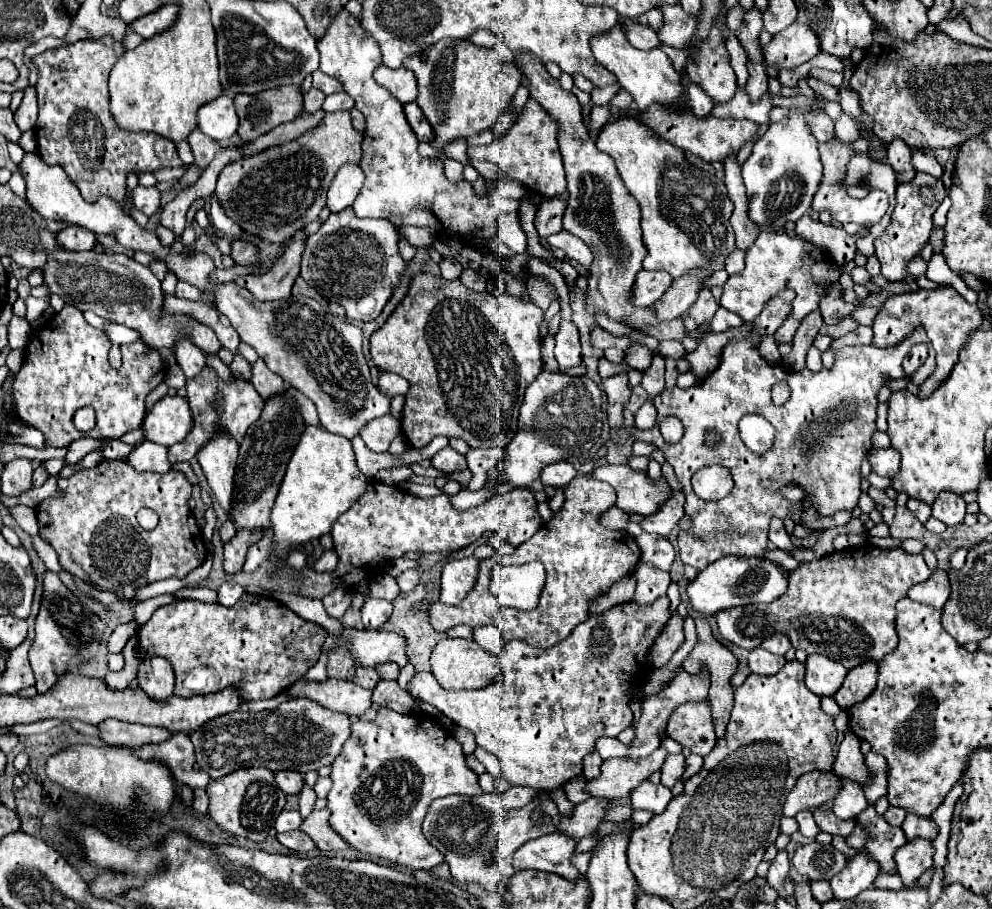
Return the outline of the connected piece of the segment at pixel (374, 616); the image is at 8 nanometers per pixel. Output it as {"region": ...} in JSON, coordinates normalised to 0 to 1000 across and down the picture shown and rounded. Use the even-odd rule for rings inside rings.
{"region":[[[371,657],[365,666],[365,690],[367,692],[383,692],[395,677],[395,663],[385,659]]]}

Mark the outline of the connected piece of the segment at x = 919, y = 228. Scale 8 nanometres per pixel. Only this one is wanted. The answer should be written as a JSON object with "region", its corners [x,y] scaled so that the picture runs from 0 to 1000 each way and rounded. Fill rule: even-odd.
{"region":[[[923,193],[921,199],[905,204],[903,230],[899,234],[899,245],[897,245],[895,254],[881,265],[883,281],[889,292],[887,300],[895,309],[909,309],[915,303],[913,294],[915,294],[917,285],[923,283],[929,276],[929,272],[933,270],[938,254],[940,254],[940,237],[952,217],[954,217],[952,201],[940,193]]]}

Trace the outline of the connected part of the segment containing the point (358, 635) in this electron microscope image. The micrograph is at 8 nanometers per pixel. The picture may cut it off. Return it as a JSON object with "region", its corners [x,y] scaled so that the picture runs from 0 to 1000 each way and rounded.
{"region":[[[345,694],[341,701],[331,696],[325,716],[339,712],[343,701],[355,701],[355,718],[361,732],[379,734],[385,727],[399,727],[403,734],[407,734],[413,729],[407,714],[407,701],[397,694]]]}

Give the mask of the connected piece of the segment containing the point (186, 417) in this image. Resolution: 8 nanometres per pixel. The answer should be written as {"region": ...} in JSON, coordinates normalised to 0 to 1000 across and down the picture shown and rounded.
{"region":[[[167,435],[145,459],[147,483],[161,490],[175,490],[188,483],[194,472],[194,459],[188,437]]]}

